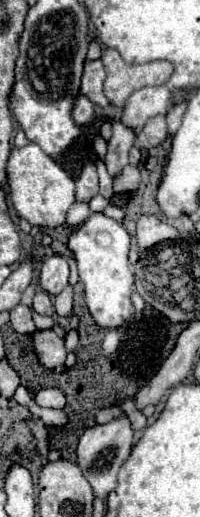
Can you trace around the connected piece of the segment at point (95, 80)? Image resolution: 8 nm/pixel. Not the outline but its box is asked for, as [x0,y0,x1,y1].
[80,60,108,106]

